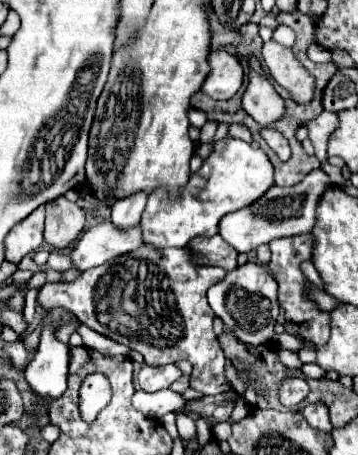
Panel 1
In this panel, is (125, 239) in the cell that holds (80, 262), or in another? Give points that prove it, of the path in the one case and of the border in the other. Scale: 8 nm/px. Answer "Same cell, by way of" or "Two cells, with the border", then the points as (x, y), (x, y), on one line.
Same cell, by way of (92, 255), (113, 236)

